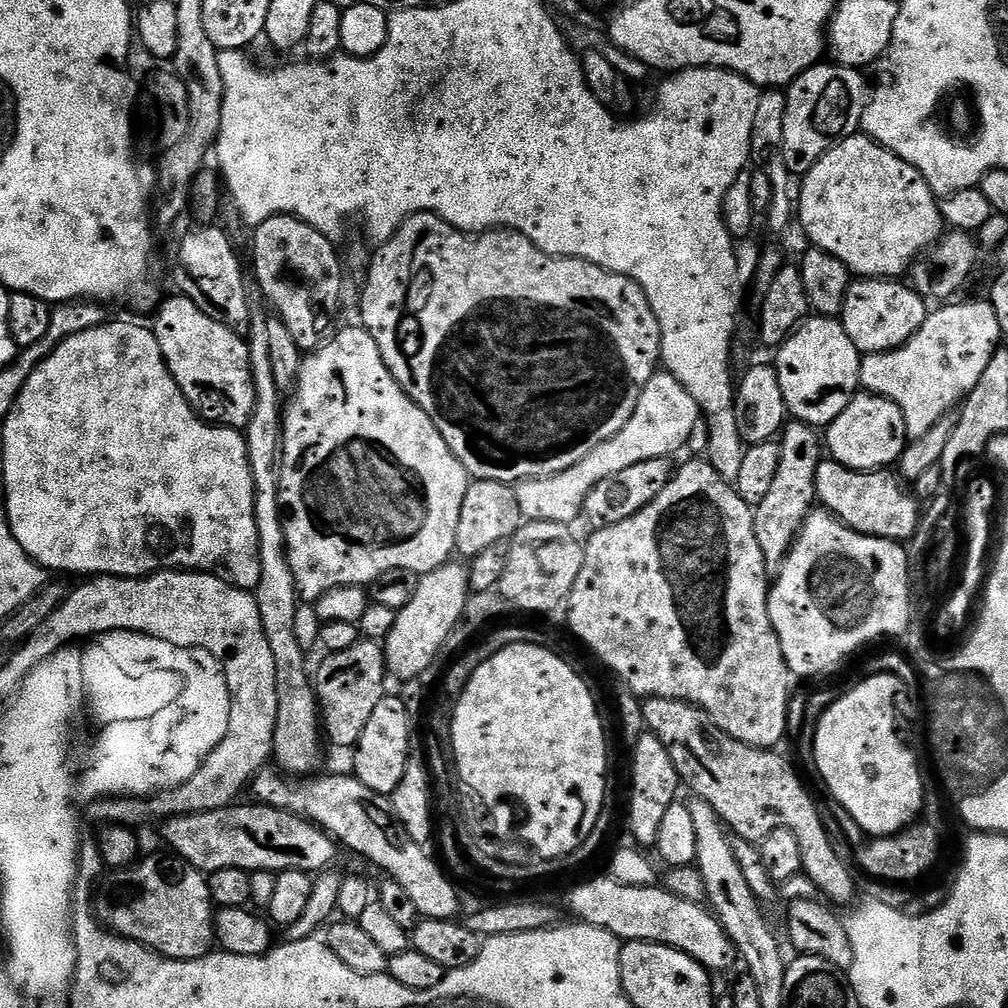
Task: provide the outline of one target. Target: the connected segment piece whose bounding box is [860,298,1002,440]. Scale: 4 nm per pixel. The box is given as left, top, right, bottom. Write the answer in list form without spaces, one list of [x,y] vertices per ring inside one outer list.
[[[991,299],[964,300],[961,304],[956,303],[948,302],[937,307],[940,308],[937,312],[936,309],[929,311],[926,322],[922,322],[920,329],[901,348],[892,348],[888,352],[870,352],[861,359],[861,389],[868,394],[885,396],[887,400],[893,400],[897,404],[902,410],[902,418],[906,418],[909,440],[922,438],[922,434],[928,433],[934,427],[934,422],[949,415],[968,397],[970,390],[978,386],[978,378],[982,378],[990,358],[994,358],[996,349],[1001,347],[1000,323]]]

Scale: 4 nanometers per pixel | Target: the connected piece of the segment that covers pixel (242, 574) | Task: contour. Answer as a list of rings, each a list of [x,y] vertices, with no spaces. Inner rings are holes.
[[[116,320],[100,324],[97,328],[91,328],[85,332],[79,332],[73,336],[67,336],[64,341],[59,344],[54,351],[51,352],[42,363],[30,374],[30,378],[26,378],[26,382],[22,386],[22,394],[18,394],[16,404],[10,410],[8,417],[2,421],[4,428],[4,500],[6,511],[8,514],[8,525],[14,534],[14,538],[18,538],[18,546],[22,546],[22,550],[26,550],[26,554],[35,560],[41,568],[52,572],[77,572],[80,578],[95,578],[98,576],[151,576],[154,572],[163,572],[165,570],[191,570],[193,572],[205,572],[211,576],[216,576],[219,580],[225,580],[228,584],[234,585],[236,588],[245,590],[254,590],[258,586],[258,578],[260,577],[260,559],[258,558],[258,526],[254,518],[254,478],[250,470],[250,462],[248,461],[248,442],[247,439],[235,428],[225,428],[217,426],[199,416],[192,409],[188,399],[182,394],[182,390],[178,386],[178,382],[170,374],[170,370],[164,361],[162,350],[158,346],[158,338],[155,331],[151,327],[143,328],[140,324],[127,324],[124,320]]]

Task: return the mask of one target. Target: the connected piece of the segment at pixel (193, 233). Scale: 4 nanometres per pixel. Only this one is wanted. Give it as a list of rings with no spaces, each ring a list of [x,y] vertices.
[[[212,224],[190,229],[180,240],[180,264],[188,275],[186,295],[210,318],[214,318],[214,322],[222,322],[234,332],[247,333],[254,305],[248,301],[248,284],[244,281],[240,256],[228,241],[227,234]]]

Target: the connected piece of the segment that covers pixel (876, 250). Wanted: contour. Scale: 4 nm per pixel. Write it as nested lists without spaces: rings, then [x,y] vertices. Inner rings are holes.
[[[857,134],[855,136],[846,136],[838,144],[832,145],[832,148],[823,156],[818,158],[806,175],[802,177],[801,188],[798,188],[798,224],[804,227],[804,232],[808,235],[808,244],[826,250],[834,254],[845,266],[849,272],[856,278],[900,278],[911,269],[912,261],[920,255],[921,252],[928,249],[931,244],[935,244],[945,231],[946,225],[940,218],[940,206],[937,193],[932,191],[932,187],[922,178],[922,174],[914,167],[907,164],[902,158],[898,158],[889,148],[884,148],[877,144],[871,136],[867,134]]]

